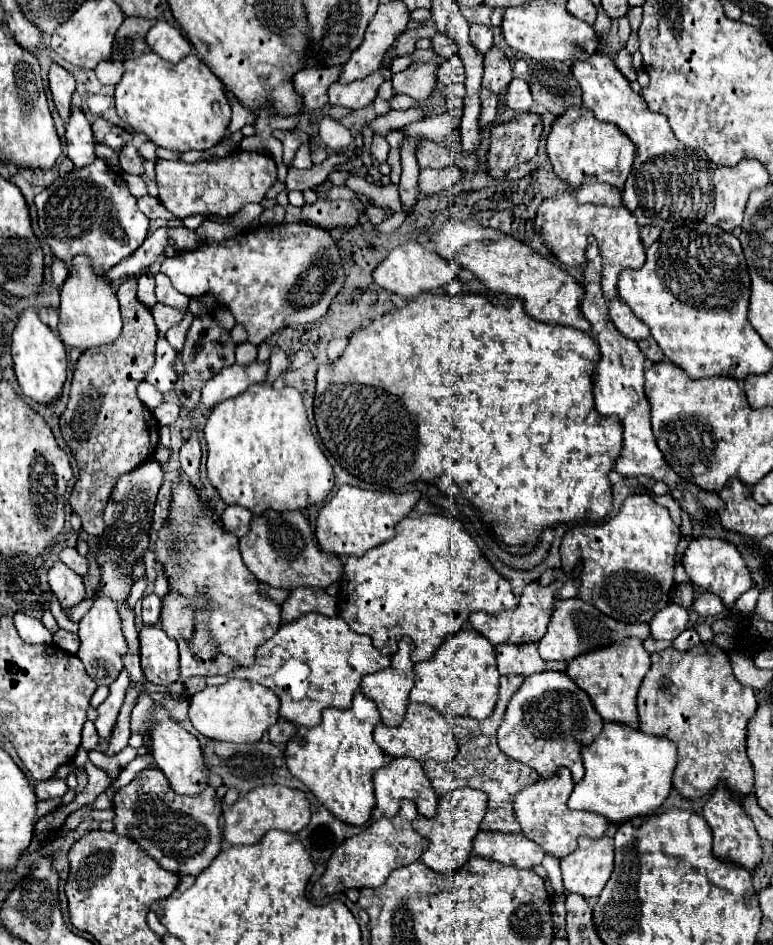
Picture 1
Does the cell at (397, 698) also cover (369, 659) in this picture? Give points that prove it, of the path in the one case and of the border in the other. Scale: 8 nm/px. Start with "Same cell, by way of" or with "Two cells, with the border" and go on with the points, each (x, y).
Two cells, with the border (361, 691), (361, 679), (366, 674), (373, 674), (374, 672), (379, 672), (384, 668), (388, 668), (391, 662), (391, 655)

